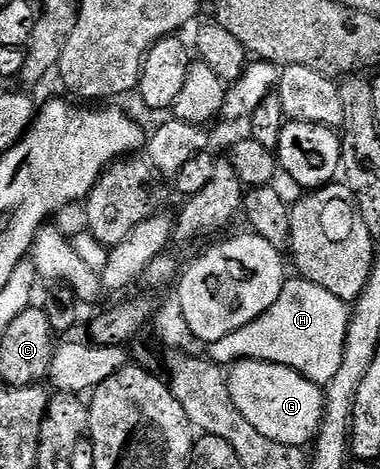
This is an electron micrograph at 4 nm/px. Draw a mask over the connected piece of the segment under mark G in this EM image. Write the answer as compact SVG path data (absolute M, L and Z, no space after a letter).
M239 360L231 365L227 378L234 406L238 406L246 422L250 422L260 434L266 434L266 438L274 442L301 446L311 445L317 439L320 424L324 420L325 389L316 381L295 372L293 368L271 364L269 360Z

